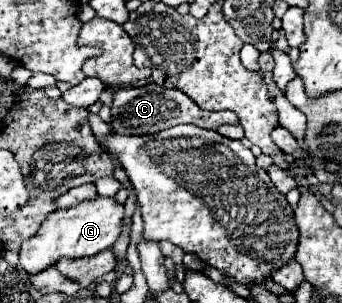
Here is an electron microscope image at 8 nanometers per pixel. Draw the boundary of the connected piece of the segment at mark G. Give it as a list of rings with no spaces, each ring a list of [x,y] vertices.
[[[98,196],[98,200],[86,200],[82,204],[70,208],[56,208],[38,228],[38,232],[26,240],[20,248],[20,266],[28,274],[42,272],[54,266],[60,258],[84,258],[94,256],[118,240],[122,232],[122,216],[124,206],[118,204],[114,198]]]

